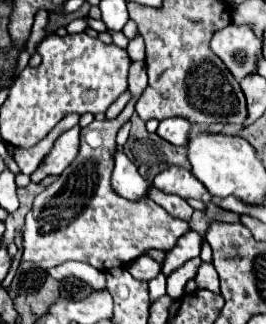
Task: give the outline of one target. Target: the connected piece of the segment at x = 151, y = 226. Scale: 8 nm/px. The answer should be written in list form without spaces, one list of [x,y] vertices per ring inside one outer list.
[[[129,87],[131,91],[131,101],[125,105],[125,109],[115,117],[115,119],[103,119],[103,121],[93,121],[85,129],[81,129],[81,149],[77,159],[59,175],[59,179],[49,185],[43,193],[37,195],[33,209],[25,217],[25,229],[23,229],[23,261],[37,263],[41,269],[49,269],[55,265],[61,265],[65,261],[85,261],[93,265],[99,271],[109,271],[115,267],[129,265],[133,259],[141,257],[147,249],[163,249],[169,251],[175,247],[177,239],[189,229],[189,225],[167,211],[153,203],[151,199],[135,199],[131,203],[129,199],[123,199],[121,195],[115,195],[109,177],[113,171],[113,155],[115,155],[115,135],[119,127],[129,121],[133,115],[133,107],[143,93],[145,87]]]

